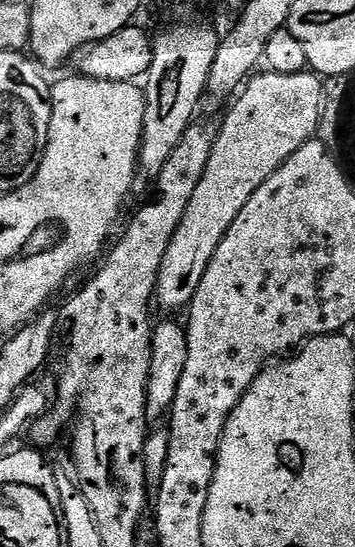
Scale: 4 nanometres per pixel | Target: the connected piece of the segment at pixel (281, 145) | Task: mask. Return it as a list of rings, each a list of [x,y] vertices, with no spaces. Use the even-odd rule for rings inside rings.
[[[262,71],[251,76],[241,92],[237,94],[234,103],[235,105],[227,111],[226,117],[221,118],[222,126],[212,147],[208,167],[204,167],[204,175],[200,175],[200,183],[196,183],[196,191],[192,191],[188,211],[184,211],[184,219],[180,219],[180,227],[176,227],[176,235],[172,235],[172,243],[168,243],[168,251],[164,251],[164,260],[160,262],[153,304],[157,308],[159,305],[166,315],[178,315],[174,313],[180,312],[181,309],[183,312],[189,306],[196,295],[196,287],[200,287],[200,279],[204,279],[204,271],[208,271],[208,263],[212,263],[212,255],[216,247],[220,247],[220,239],[224,239],[236,215],[244,211],[244,203],[248,203],[248,199],[256,195],[256,191],[262,184],[305,141],[311,140],[317,134],[323,109],[323,78],[313,71],[296,75]]]

